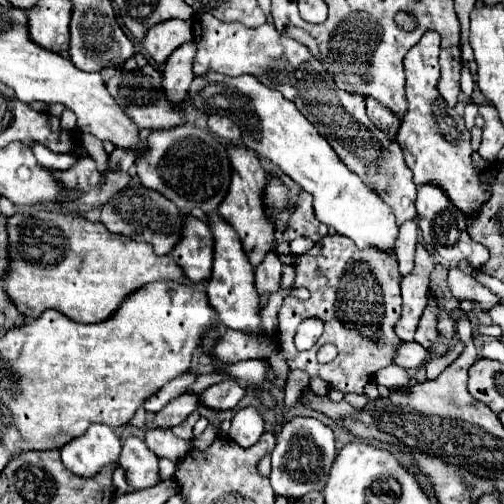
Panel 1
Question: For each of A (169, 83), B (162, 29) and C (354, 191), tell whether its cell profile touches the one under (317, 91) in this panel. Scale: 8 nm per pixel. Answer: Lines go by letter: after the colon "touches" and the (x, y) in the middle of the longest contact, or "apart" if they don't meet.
A: touches (194, 56)
B: touches (192, 29)
C: touches (317, 131)

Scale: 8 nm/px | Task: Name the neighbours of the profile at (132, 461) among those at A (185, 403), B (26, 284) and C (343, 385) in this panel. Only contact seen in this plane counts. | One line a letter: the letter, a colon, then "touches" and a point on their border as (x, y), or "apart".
A: apart
B: apart
C: apart

